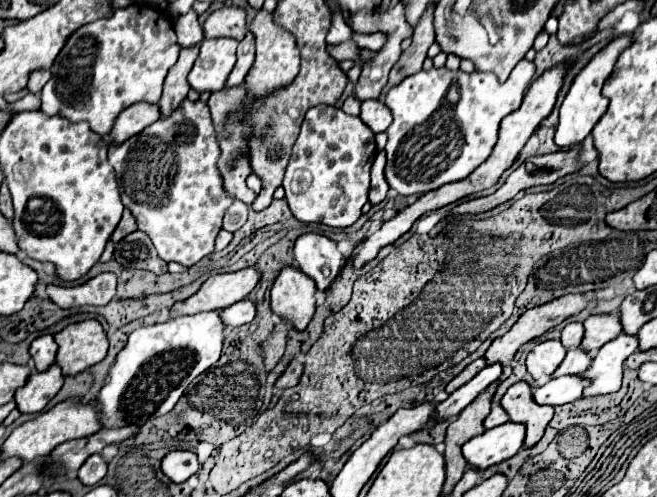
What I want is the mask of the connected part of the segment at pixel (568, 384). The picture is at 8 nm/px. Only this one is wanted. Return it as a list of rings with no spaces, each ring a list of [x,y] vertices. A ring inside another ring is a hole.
[[[568,374],[568,376],[560,376],[560,378],[552,378],[550,382],[546,382],[544,386],[534,390],[534,396],[538,400],[538,404],[550,404],[550,406],[560,406],[566,402],[574,402],[578,398],[582,398],[584,388],[590,384],[592,380],[588,380],[584,374]]]

